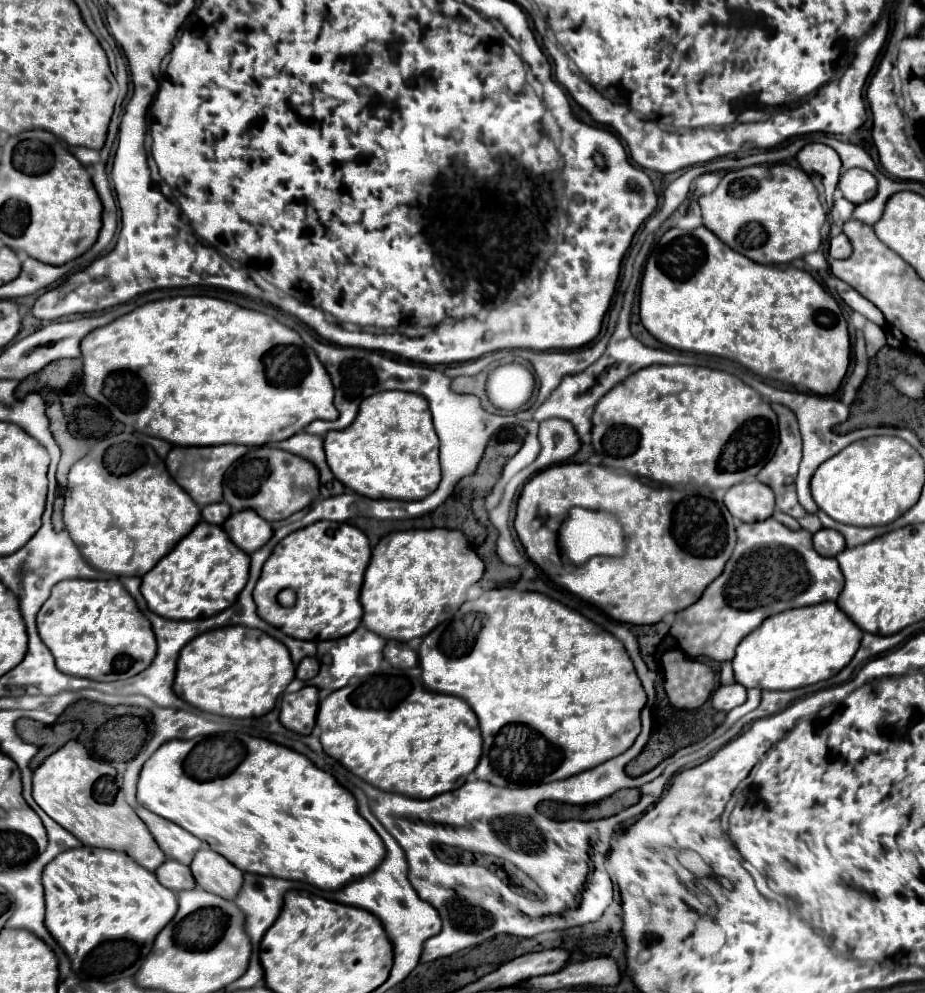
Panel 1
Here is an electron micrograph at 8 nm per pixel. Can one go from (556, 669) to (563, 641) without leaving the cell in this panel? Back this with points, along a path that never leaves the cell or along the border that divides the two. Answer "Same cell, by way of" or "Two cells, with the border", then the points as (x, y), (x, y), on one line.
Same cell, by way of (561, 656)

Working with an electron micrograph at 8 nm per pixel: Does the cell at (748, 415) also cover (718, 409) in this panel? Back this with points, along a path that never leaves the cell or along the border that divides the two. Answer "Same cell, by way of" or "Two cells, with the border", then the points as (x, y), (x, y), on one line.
Same cell, by way of (733, 411)

